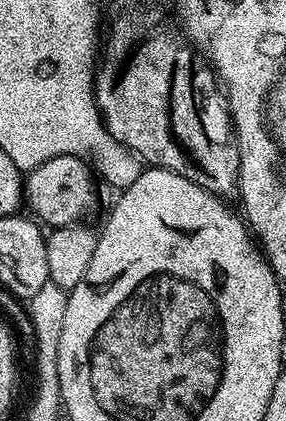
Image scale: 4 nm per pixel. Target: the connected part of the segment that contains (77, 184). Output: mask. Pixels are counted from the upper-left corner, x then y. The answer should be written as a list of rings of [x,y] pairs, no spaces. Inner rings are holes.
[[[57,156],[48,158],[48,162],[40,162],[40,166],[25,173],[25,207],[27,209],[30,207],[29,211],[47,229],[66,228],[70,224],[85,221],[87,219],[85,216],[97,206],[98,188],[94,185],[95,173],[92,170],[90,173],[86,164],[87,161],[80,156]]]

